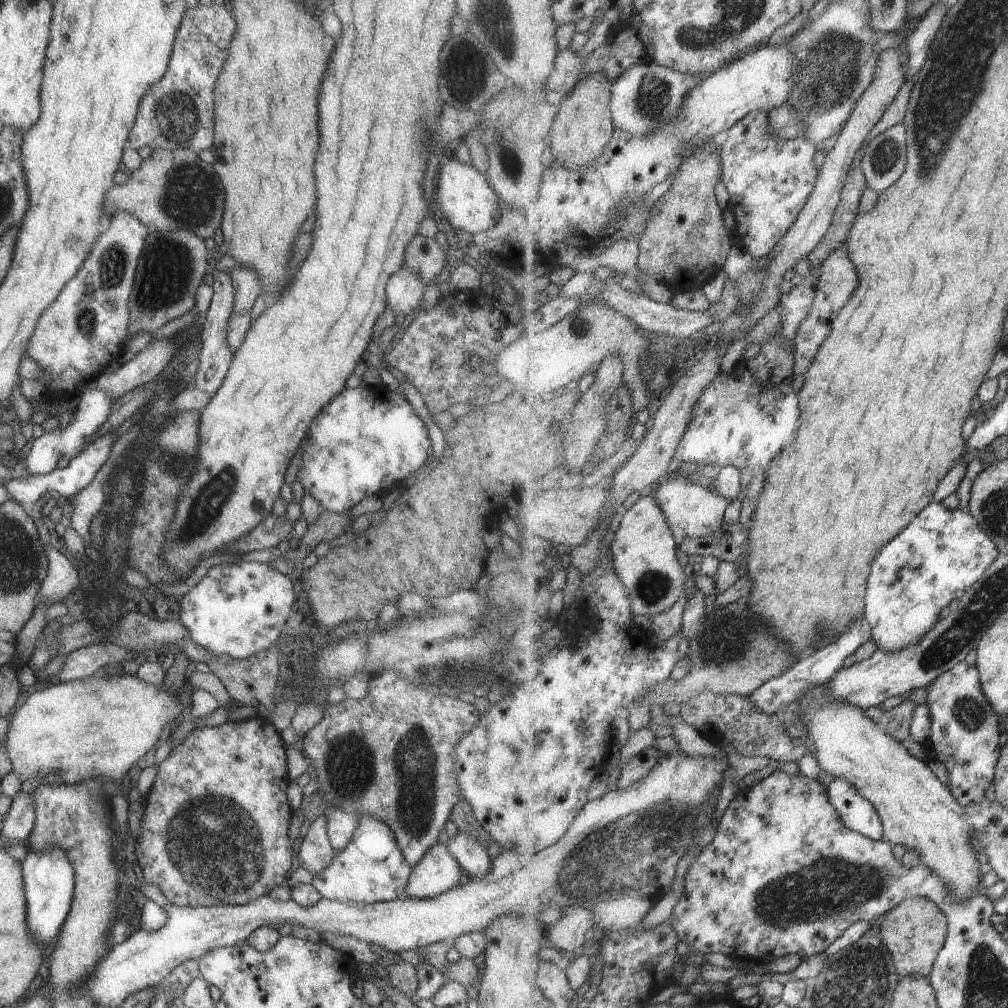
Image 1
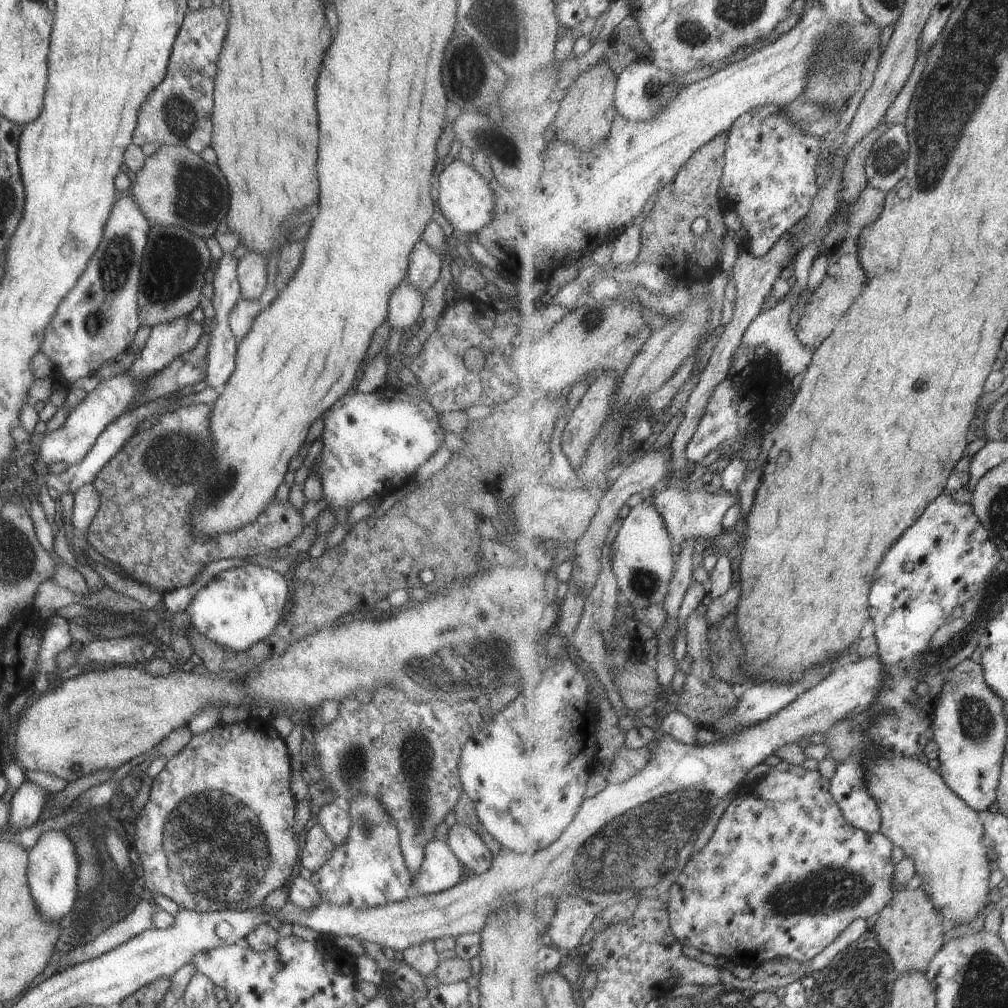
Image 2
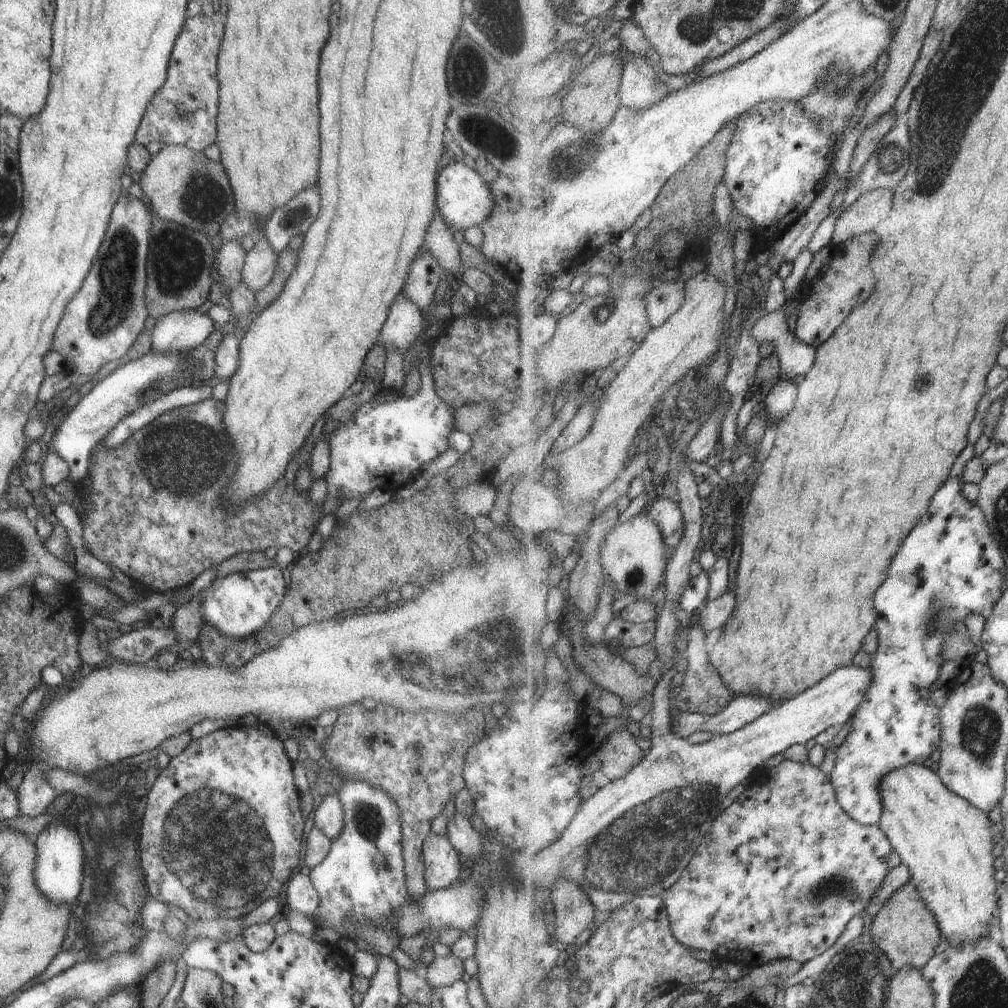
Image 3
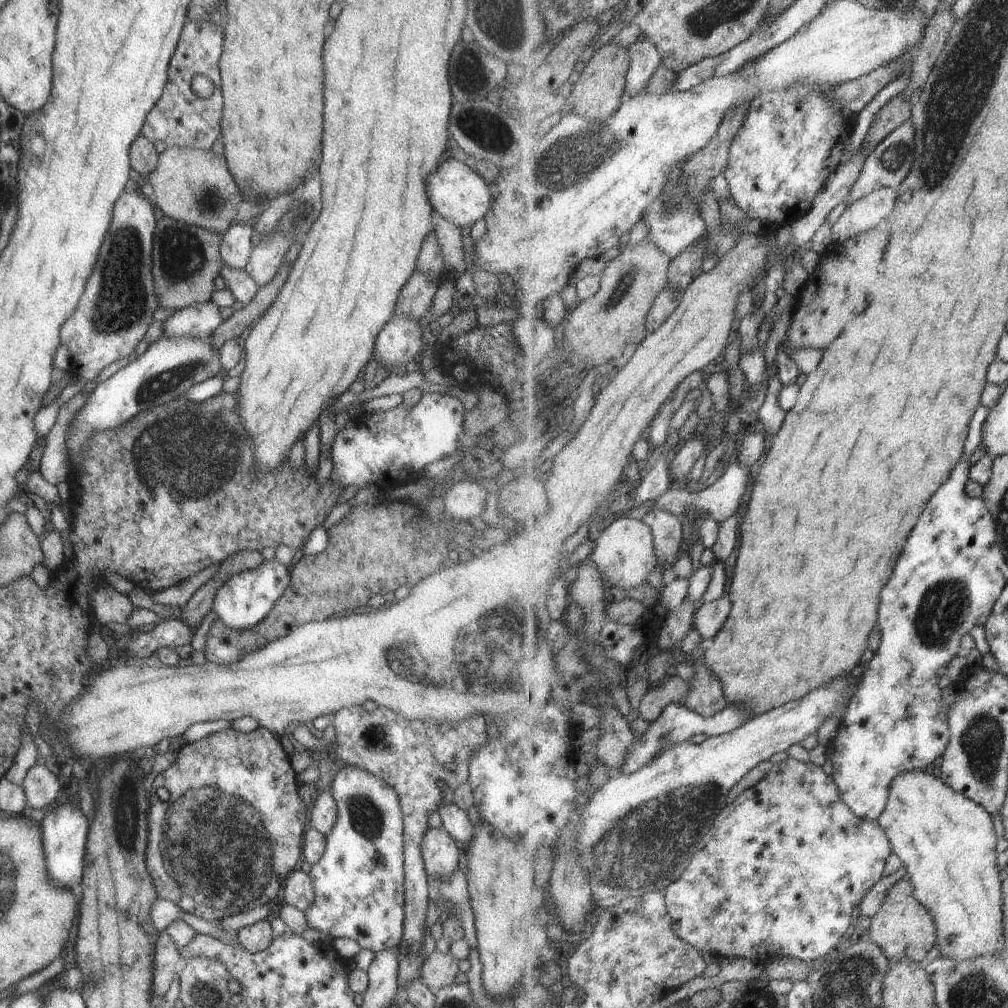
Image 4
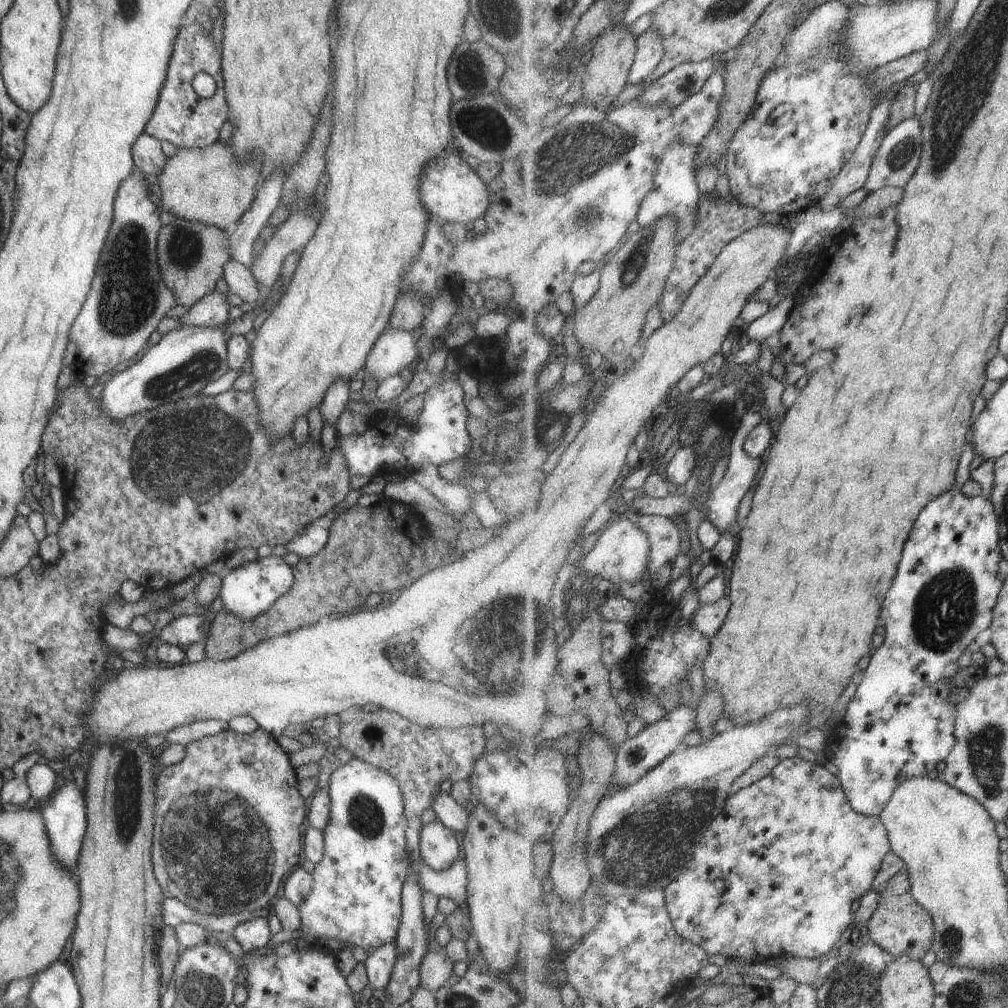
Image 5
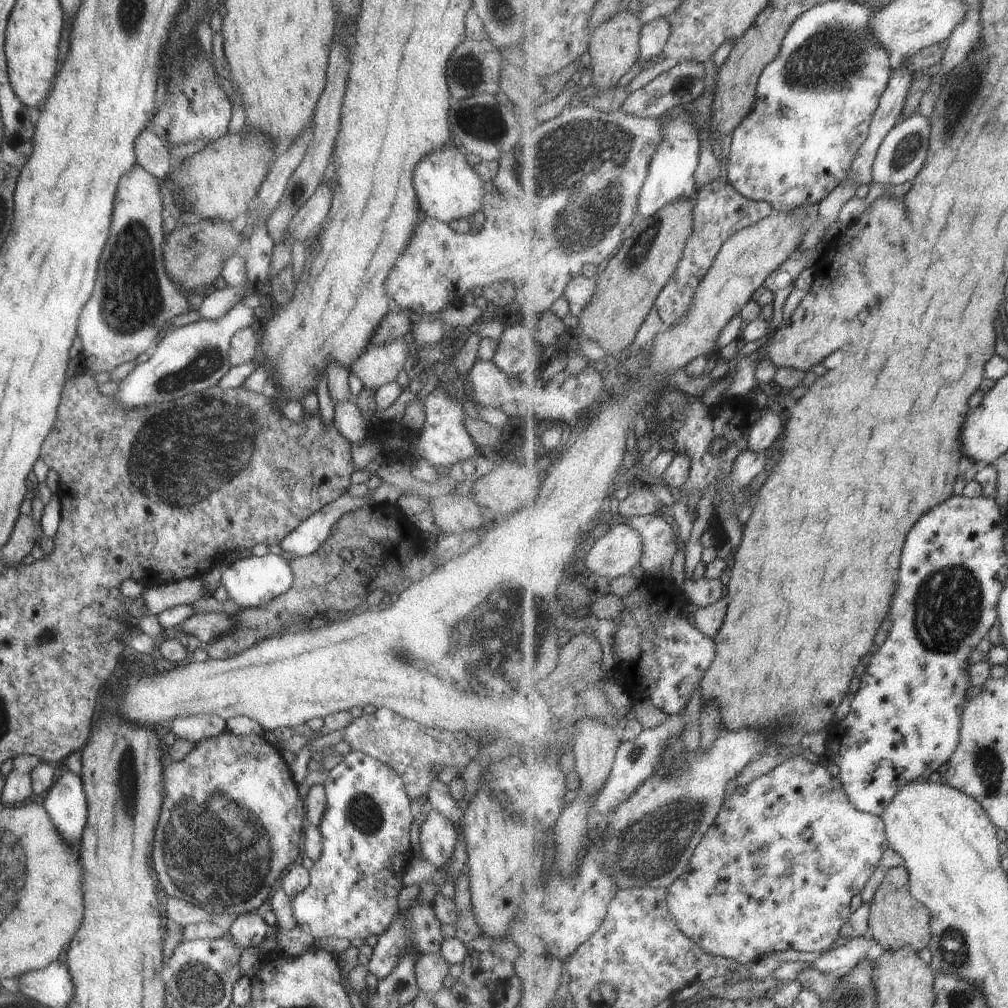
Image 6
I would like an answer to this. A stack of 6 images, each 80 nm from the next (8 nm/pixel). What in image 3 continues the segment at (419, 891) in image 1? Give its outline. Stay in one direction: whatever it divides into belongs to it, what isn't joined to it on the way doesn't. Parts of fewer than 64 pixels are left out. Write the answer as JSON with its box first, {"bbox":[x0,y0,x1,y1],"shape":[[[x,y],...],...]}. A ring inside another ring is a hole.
{"bbox":[422,832,461,890],"shape":[[[430,832],[426,836],[422,844],[422,861],[428,890],[444,889],[456,882],[461,864],[458,852],[446,835]]]}

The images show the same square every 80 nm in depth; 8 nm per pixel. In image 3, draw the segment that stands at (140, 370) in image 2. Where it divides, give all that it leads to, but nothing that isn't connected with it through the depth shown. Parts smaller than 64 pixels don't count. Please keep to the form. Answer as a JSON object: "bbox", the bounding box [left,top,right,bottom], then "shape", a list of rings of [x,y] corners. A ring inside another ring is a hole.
{"bbox":[150,309,213,353],"shape":[[[198,309],[170,312],[156,320],[152,328],[150,351],[187,353],[188,350],[201,344],[213,332],[213,323],[207,313],[200,313]]]}

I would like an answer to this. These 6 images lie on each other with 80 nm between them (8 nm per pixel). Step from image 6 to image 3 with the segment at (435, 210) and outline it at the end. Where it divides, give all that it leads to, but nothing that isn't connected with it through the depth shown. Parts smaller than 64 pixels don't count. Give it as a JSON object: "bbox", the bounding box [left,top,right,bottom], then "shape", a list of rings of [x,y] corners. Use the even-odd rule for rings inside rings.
{"bbox":[434,159,493,231],"shape":[[[451,159],[446,166],[441,167],[434,181],[435,210],[441,215],[444,223],[454,231],[479,226],[491,212],[493,197],[488,184],[474,168],[465,165],[463,161]]]}

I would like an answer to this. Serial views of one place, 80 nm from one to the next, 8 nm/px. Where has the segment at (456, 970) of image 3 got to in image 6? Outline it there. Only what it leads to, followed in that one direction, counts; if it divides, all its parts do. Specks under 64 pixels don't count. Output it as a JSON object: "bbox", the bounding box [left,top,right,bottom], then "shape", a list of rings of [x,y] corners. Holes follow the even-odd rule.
{"bbox":[413,951,448,995],"shape":[[[421,951],[413,965],[416,985],[420,994],[434,995],[442,988],[448,962],[439,954]]]}

